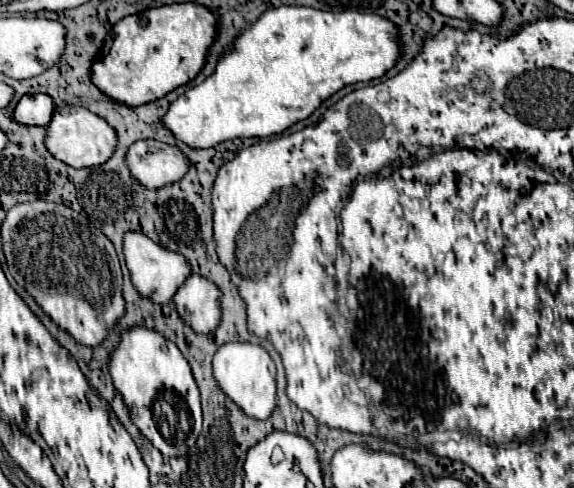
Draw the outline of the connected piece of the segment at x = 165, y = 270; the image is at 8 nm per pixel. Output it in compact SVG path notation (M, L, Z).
M128 231L124 235L124 259L126 259L126 267L130 271L130 279L132 279L132 285L136 287L136 291L142 297L148 297L160 305L170 303L176 289L190 275L190 267L186 265L186 259L180 253L162 249L162 245L158 245L152 239L148 239L146 235L134 233L134 231Z

